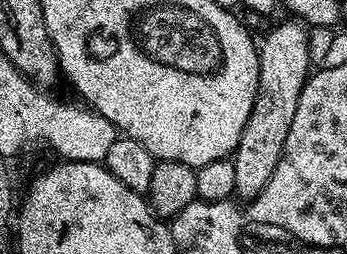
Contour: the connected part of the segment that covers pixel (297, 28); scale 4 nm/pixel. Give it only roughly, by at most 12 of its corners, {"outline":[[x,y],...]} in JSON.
{"outline":[[303,23],[271,28],[232,158],[234,194],[257,196],[281,160],[311,73]]}

